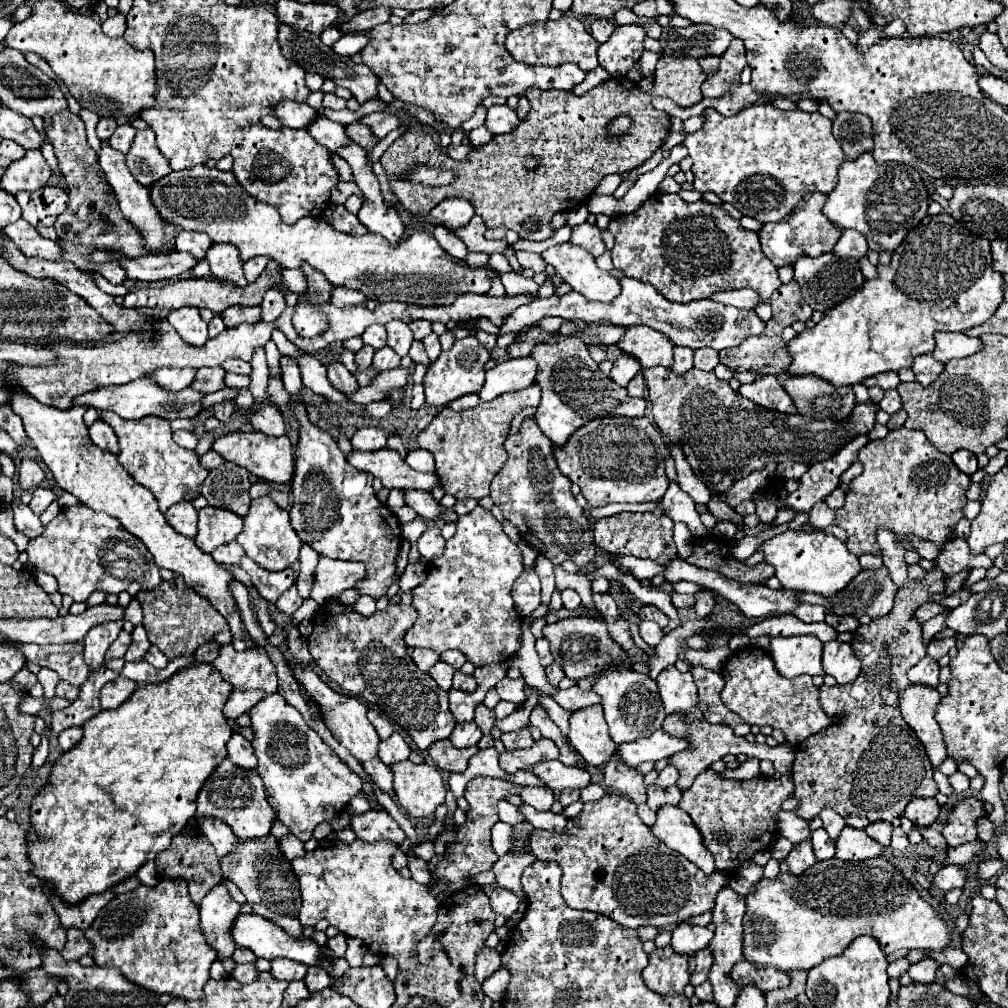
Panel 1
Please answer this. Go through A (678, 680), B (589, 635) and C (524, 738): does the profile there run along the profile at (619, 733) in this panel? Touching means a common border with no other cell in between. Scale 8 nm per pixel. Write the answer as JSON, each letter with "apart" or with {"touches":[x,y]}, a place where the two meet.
{"A":{"touches":[660,697]},"B":{"touches":[608,665]},"C":"apart"}

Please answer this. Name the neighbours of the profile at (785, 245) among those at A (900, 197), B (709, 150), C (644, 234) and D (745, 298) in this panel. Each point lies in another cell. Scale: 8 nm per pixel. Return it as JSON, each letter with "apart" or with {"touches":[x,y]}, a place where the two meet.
{"A":{"touches":[828,217]},"B":{"touches":[795,206]},"C":{"touches":[765,254]},"D":"apart"}

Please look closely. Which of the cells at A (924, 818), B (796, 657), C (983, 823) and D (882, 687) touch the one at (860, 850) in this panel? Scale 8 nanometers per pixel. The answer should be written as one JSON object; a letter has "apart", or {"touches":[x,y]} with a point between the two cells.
{"A":"apart","B":"apart","C":"apart","D":{"touches":[855,828]}}

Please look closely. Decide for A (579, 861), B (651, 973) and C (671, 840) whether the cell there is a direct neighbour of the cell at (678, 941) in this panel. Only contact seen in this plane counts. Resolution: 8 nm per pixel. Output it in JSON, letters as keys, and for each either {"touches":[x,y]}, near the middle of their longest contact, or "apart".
{"A":{"touches":[679,922]},"B":{"touches":[677,952]},"C":"apart"}

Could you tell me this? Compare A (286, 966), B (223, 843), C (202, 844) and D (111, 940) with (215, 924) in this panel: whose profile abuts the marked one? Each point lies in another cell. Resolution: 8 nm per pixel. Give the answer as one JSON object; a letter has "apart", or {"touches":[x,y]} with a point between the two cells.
{"A":"apart","B":"apart","C":{"touches":[208,892]},"D":{"touches":[204,934]}}

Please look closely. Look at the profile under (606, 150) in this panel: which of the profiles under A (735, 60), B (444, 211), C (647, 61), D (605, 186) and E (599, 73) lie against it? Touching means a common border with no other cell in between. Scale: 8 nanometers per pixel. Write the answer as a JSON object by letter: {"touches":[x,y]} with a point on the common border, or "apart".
{"A":{"touches":[701,86]},"B":{"touches":[455,196]},"C":{"touches":[655,65]},"D":{"touches":[604,177]},"E":{"touches":[586,91]}}

